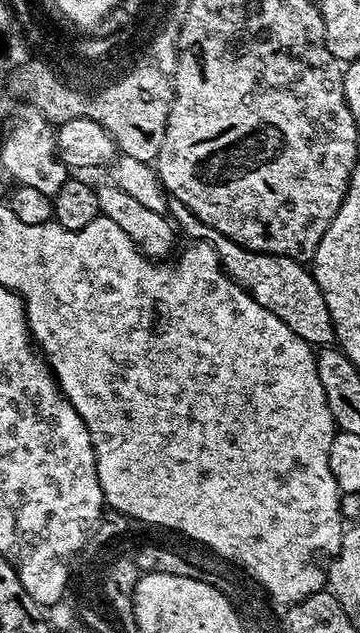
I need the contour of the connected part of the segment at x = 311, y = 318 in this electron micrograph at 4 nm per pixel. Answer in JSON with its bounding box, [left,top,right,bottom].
[167,198,335,347]

